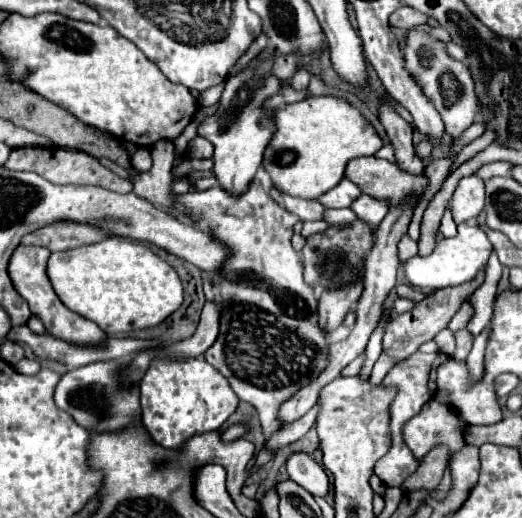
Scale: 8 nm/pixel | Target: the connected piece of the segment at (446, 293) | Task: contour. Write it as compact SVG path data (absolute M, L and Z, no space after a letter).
M479 272L471 282L435 290L435 294L431 298L427 298L423 302L417 302L417 306L411 312L391 318L387 328L385 328L385 334L383 334L383 352L389 358L393 358L395 362L401 362L401 360L409 358L411 354L415 354L423 342L433 340L435 334L439 334L441 330L447 328L447 324L453 318L453 314L457 314L457 310L463 306L463 302L483 284L483 280L485 280L485 274Z

